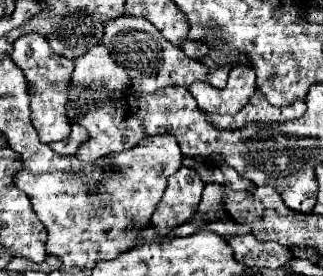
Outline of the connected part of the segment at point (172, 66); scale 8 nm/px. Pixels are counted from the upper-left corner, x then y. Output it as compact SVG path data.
M119 17L115 21L107 21L105 25L105 35L103 35L103 45L109 49L111 59L123 67L133 83L133 89L151 93L155 89L163 89L167 85L179 85L179 87L189 87L195 81L205 81L217 89L223 89L227 85L227 75L235 67L233 63L227 63L223 67L205 67L203 63L189 59L183 49L171 45L165 41L165 37L151 25L151 23L141 23L135 25L131 17Z

